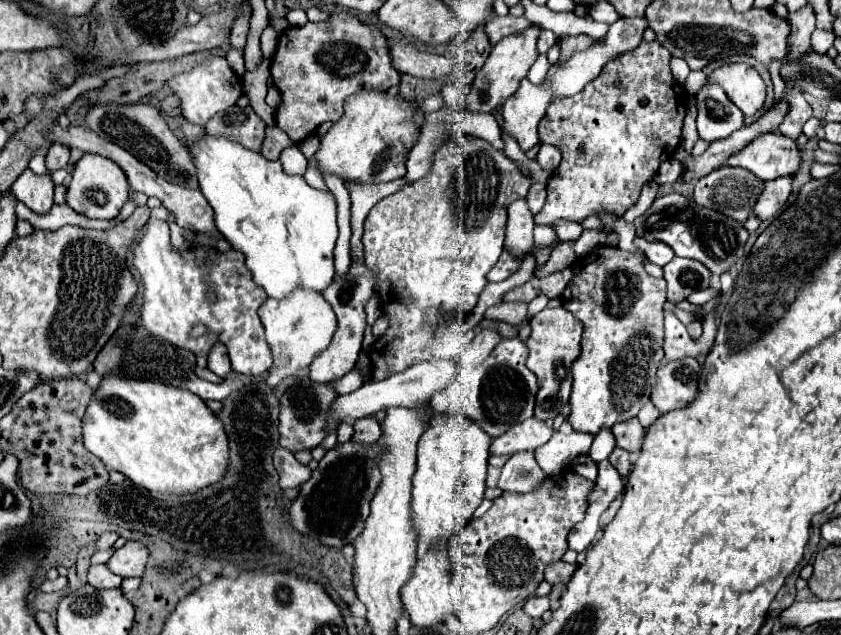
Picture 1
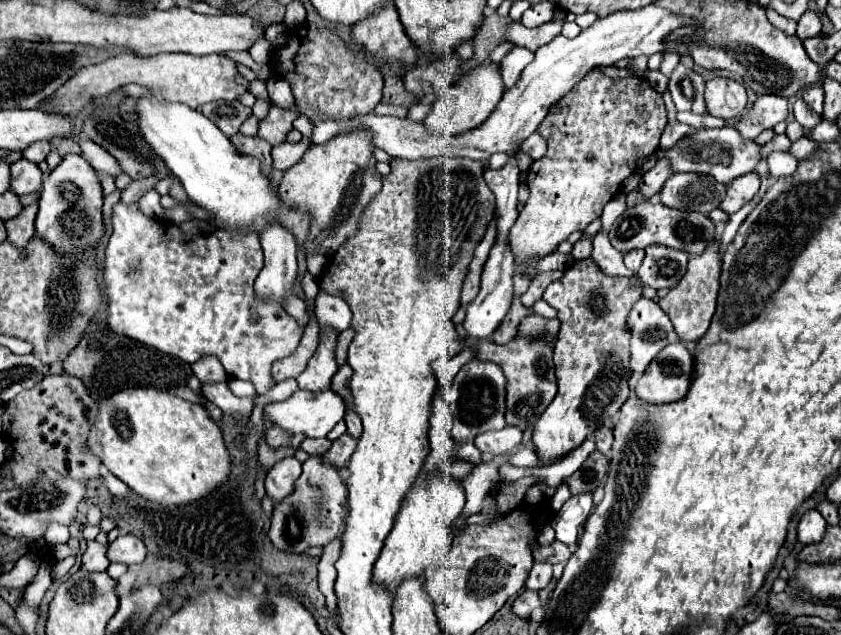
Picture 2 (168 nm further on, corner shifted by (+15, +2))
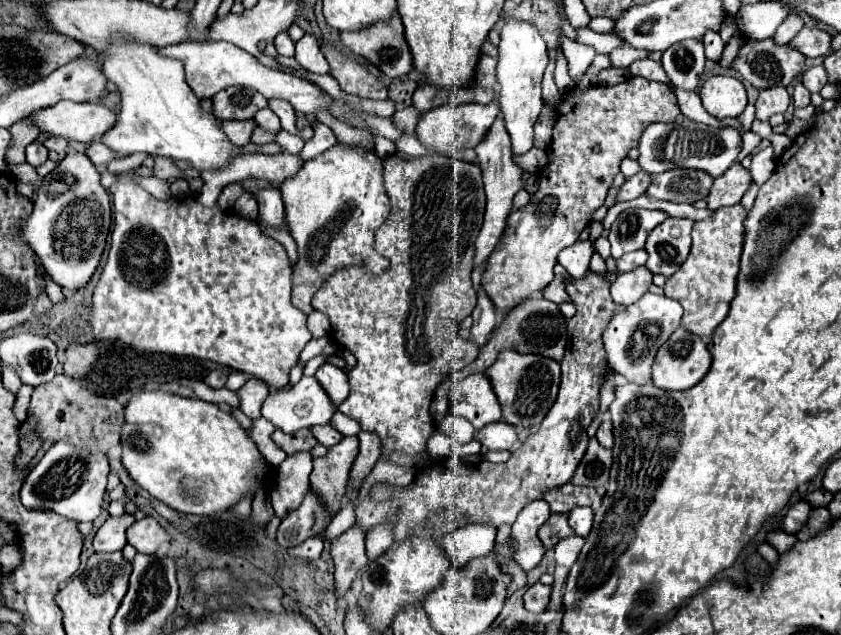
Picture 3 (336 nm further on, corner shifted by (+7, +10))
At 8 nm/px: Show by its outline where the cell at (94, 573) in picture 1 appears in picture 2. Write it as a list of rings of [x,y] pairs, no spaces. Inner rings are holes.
[[[87,542],[87,550],[81,558],[81,568],[87,572],[105,572],[109,566],[109,560],[105,558],[107,546],[99,542]]]

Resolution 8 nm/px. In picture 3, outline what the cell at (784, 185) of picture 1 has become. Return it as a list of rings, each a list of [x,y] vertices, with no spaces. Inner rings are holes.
[[[741,164],[731,166],[725,174],[713,178],[713,186],[709,188],[707,194],[707,208],[717,210],[723,206],[737,204],[743,198],[749,184],[751,184],[751,172],[745,170]]]

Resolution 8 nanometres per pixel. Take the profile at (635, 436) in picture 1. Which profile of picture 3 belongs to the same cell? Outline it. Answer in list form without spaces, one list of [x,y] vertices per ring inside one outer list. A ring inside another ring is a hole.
[[[605,416],[605,420],[601,422],[601,426],[599,426],[599,430],[597,430],[597,440],[599,440],[599,444],[603,446],[603,448],[613,448],[613,432],[611,432],[611,418],[609,416]]]

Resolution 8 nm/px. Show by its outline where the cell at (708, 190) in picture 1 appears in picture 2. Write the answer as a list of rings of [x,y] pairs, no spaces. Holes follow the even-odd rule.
[[[677,172],[669,178],[669,182],[665,182],[661,190],[661,202],[671,208],[709,214],[711,210],[719,208],[725,194],[727,186],[709,174]]]

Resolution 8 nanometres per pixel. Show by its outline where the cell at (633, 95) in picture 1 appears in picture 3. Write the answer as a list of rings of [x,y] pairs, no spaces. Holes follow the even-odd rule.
[[[631,76],[627,82],[615,86],[593,86],[581,96],[565,94],[563,104],[557,108],[549,162],[545,168],[539,170],[539,192],[531,198],[527,206],[515,210],[509,216],[505,238],[501,240],[501,246],[497,246],[497,250],[491,254],[483,272],[483,290],[497,312],[507,314],[525,298],[531,298],[535,292],[541,292],[553,280],[553,266],[557,264],[557,254],[577,242],[581,230],[591,222],[593,212],[603,206],[607,190],[613,184],[613,176],[619,172],[619,162],[627,156],[629,148],[637,146],[641,138],[639,134],[645,130],[645,126],[649,126],[651,122],[675,122],[677,116],[677,98],[669,90],[669,86],[637,76]]]

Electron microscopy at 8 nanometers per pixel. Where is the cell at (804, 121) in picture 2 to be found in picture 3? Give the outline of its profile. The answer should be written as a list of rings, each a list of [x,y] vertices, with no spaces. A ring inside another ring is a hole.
[[[801,82],[795,84],[795,88],[793,88],[793,92],[791,92],[791,100],[793,100],[793,106],[795,106],[795,108],[807,106],[807,104],[811,102],[811,100],[809,100],[809,92],[805,90],[805,86],[801,86]]]

